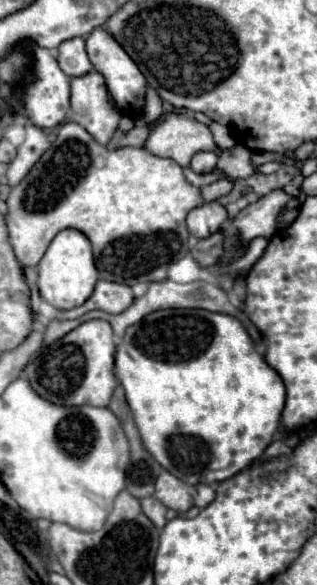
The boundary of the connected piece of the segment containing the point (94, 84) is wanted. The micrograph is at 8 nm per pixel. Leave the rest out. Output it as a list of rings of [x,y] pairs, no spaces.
[[[92,71],[84,77],[74,77],[70,87],[72,121],[82,125],[98,143],[106,145],[118,129],[122,113],[114,107],[104,77],[98,71]]]

